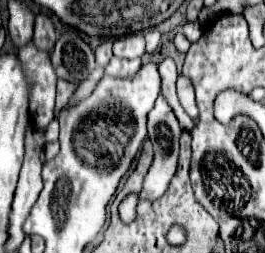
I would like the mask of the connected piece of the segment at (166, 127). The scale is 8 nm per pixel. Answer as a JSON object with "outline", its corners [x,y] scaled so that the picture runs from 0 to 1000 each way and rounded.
{"outline":[[[600,375],[585,423],[562,447],[555,510],[562,549],[577,565],[585,628],[547,700],[532,787],[600,787],[660,684],[675,613],[675,534],[683,534],[668,462],[615,375]]]}

